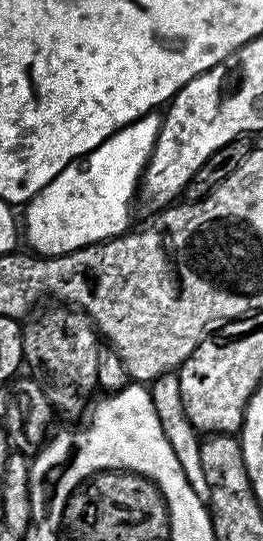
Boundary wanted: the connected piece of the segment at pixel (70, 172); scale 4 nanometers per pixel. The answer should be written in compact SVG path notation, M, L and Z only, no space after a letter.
M149 114L147 116L139 116L132 124L126 125L124 128L118 129L110 138L106 138L106 142L102 142L102 146L98 146L94 151L89 152L87 156L76 161L75 164L67 164L65 168L58 173L57 176L48 183L43 190L41 190L34 199L29 200L26 205L28 213L22 216L22 228L28 231L28 240L32 243L31 251L39 254L45 258L50 256L61 256L63 252L73 252L79 248L85 248L87 244L98 244L101 240L114 240L117 236L123 236L129 231L128 215L132 212L132 204L134 208L134 201L138 196L138 185L141 183L144 168L148 164L148 160L152 156L152 151L156 145L156 139L160 133L161 117L156 114Z

